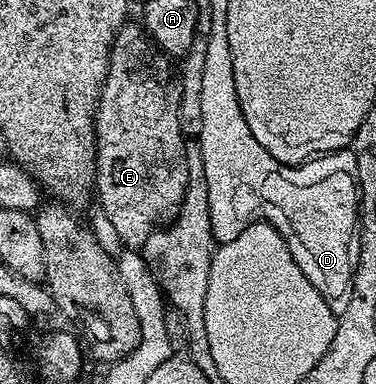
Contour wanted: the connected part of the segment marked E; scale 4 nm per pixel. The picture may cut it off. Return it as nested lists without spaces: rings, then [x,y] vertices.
[[[126,22],[109,47],[109,69],[101,84],[101,97],[97,99],[93,118],[97,131],[95,196],[126,249],[140,249],[151,233],[171,225],[187,190],[187,138],[181,132],[181,81],[169,62],[170,57],[150,39],[140,23]]]

